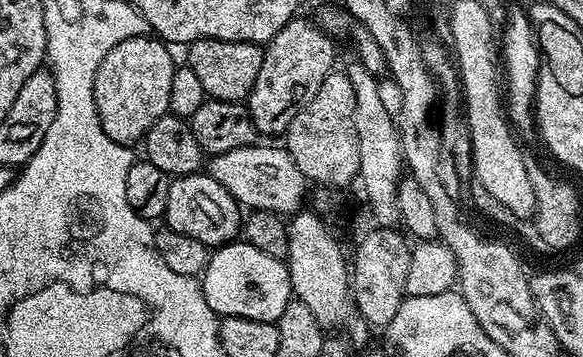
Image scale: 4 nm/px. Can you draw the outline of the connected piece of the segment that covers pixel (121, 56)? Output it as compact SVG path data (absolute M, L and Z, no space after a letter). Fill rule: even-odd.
M156 36L128 38L123 40L123 44L115 44L115 48L103 56L103 64L99 64L93 89L95 108L99 112L103 132L121 146L140 143L151 124L169 113L175 61L168 49L172 50Z

